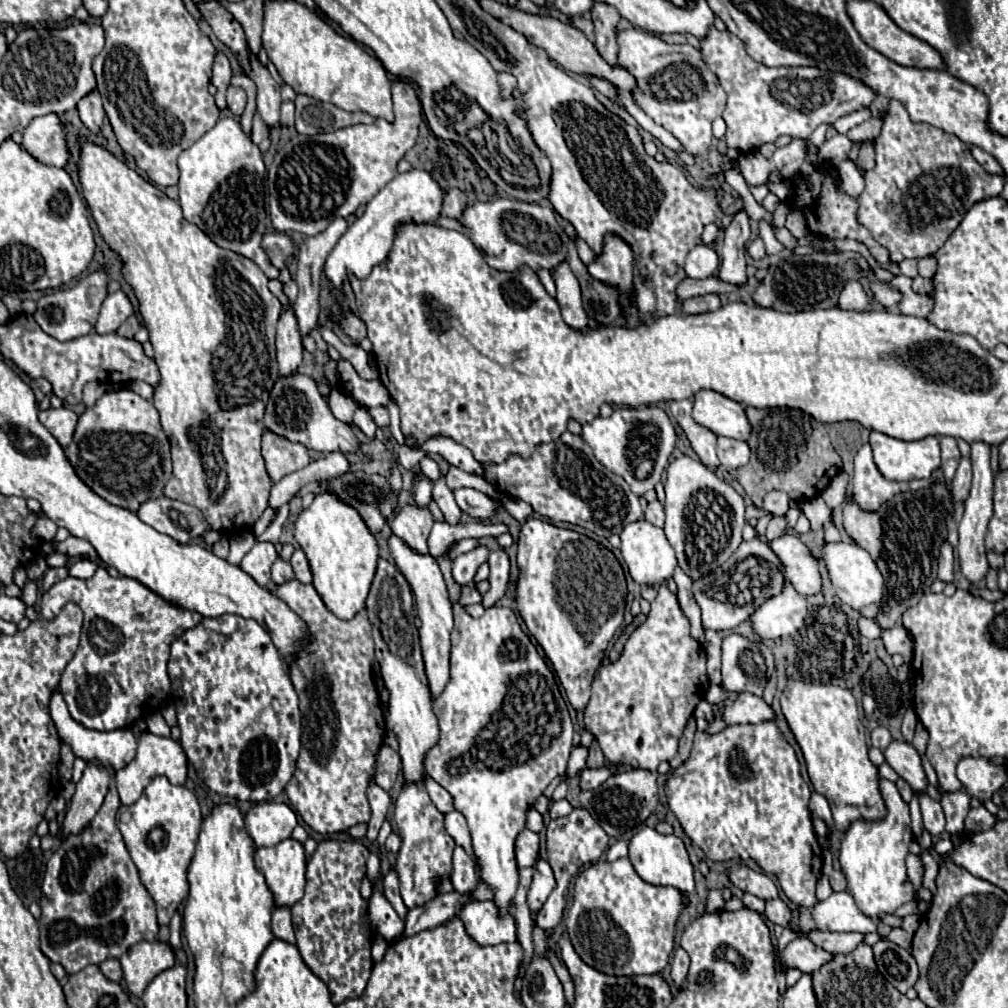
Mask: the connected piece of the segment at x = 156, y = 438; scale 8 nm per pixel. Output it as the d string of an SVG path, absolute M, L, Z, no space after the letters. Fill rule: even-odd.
M130 389L110 391L104 393L94 407L88 407L84 415L78 419L78 427L74 433L74 441L70 447L64 449L66 457L70 459L72 467L76 469L78 477L100 497L104 497L108 503L126 507L130 511L136 511L140 503L146 499L152 499L154 495L162 495L162 487L170 479L170 443L160 427L160 415L152 401L142 399Z

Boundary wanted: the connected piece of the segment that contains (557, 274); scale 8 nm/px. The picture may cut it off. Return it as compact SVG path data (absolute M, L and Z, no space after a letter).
M566 261L552 269L552 279L556 283L556 301L562 309L564 321L574 329L586 329L588 319L580 299L580 285Z

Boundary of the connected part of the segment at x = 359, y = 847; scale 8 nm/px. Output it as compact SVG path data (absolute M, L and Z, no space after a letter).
M320 841L316 853L312 855L306 867L306 893L290 909L292 925L296 931L296 947L300 949L304 963L328 985L330 999L334 1005L362 995L372 971L370 947L374 941L374 931L368 919L368 901L360 895L360 881L366 875L368 855L370 851L358 841Z

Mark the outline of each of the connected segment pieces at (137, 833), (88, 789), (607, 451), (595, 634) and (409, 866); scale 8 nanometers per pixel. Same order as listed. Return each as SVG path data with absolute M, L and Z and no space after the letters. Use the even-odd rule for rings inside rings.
M156 777L134 805L122 805L118 809L116 823L124 837L126 849L134 865L138 867L140 881L156 903L158 923L168 925L178 905L188 897L186 873L196 849L202 823L196 795L182 785L170 785L166 777ZM158 831L162 833L162 837L158 837Z
M88 761L82 779L76 785L76 793L72 797L70 809L64 819L62 835L70 835L74 831L82 831L86 823L98 813L102 807L104 795L108 793L108 787L112 783L114 771L108 767L100 767L98 761Z
M646 405L636 409L614 409L610 417L598 415L594 421L582 425L582 439L592 447L596 459L608 471L626 479L632 493L644 495L662 479L662 471L674 449L676 433L668 415L660 407Z
M528 519L522 525L518 569L516 609L530 635L536 637L546 657L552 661L570 705L580 711L590 701L590 685L604 651L624 621L624 571L614 553L604 545L542 519Z
M416 783L402 787L402 791L396 799L394 819L398 823L400 837L402 837L402 847L400 847L398 861L396 861L396 871L400 877L400 895L402 895L404 905L408 909L412 909L438 895L438 891L434 891L434 875L450 877L452 851L454 851L456 843L446 833L444 813L440 813L436 809L436 805L430 801L426 791Z

